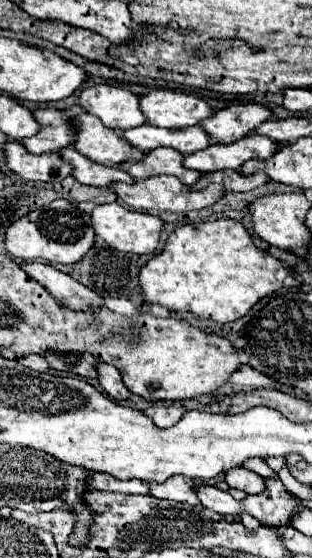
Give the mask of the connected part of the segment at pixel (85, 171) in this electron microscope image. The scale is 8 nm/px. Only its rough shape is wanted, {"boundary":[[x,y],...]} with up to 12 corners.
{"boundary":[[74,147],[58,155],[72,165],[72,177],[84,185],[108,187],[132,183],[128,173],[98,165]]}

